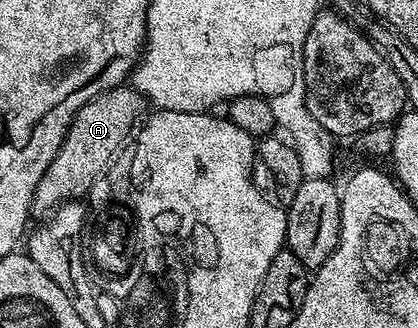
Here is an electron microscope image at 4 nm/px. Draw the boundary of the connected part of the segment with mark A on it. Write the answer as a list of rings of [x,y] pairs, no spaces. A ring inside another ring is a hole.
[[[133,86],[111,88],[81,106],[73,122],[67,127],[61,150],[57,150],[57,158],[49,162],[49,170],[45,170],[45,174],[41,174],[41,182],[37,182],[37,190],[31,203],[32,213],[43,218],[68,200],[86,197],[99,177],[111,167],[116,153],[132,139],[144,115],[143,108],[145,109],[144,98]]]

